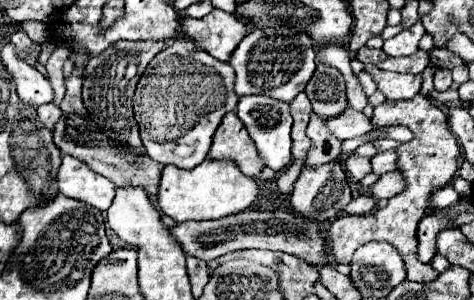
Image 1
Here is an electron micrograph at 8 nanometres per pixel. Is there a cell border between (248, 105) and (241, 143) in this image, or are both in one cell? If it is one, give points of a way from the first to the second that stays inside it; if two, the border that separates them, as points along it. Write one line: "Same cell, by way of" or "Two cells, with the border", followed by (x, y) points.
Two cells, with the border (236, 111), (239, 120), (243, 122), (251, 140), (255, 143), (255, 148), (264, 162), (264, 167)

